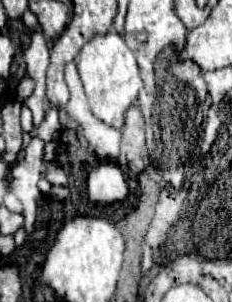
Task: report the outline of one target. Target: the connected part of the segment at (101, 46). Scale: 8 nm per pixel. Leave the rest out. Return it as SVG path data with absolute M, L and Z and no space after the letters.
M115 30L107 32L105 36L95 36L81 48L81 52L71 62L75 62L77 74L81 76L93 114L113 128L123 128L125 110L129 106L139 108L139 90L143 88L143 80L141 82L139 68L137 68L137 58L131 54L123 36L119 36Z

